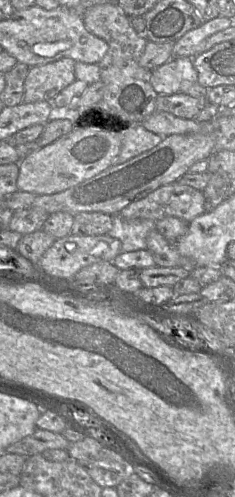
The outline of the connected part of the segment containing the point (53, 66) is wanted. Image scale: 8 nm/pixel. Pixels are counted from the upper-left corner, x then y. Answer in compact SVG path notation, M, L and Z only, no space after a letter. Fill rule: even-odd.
M65 57L30 67L24 83L24 103L49 101L76 80L75 62Z

